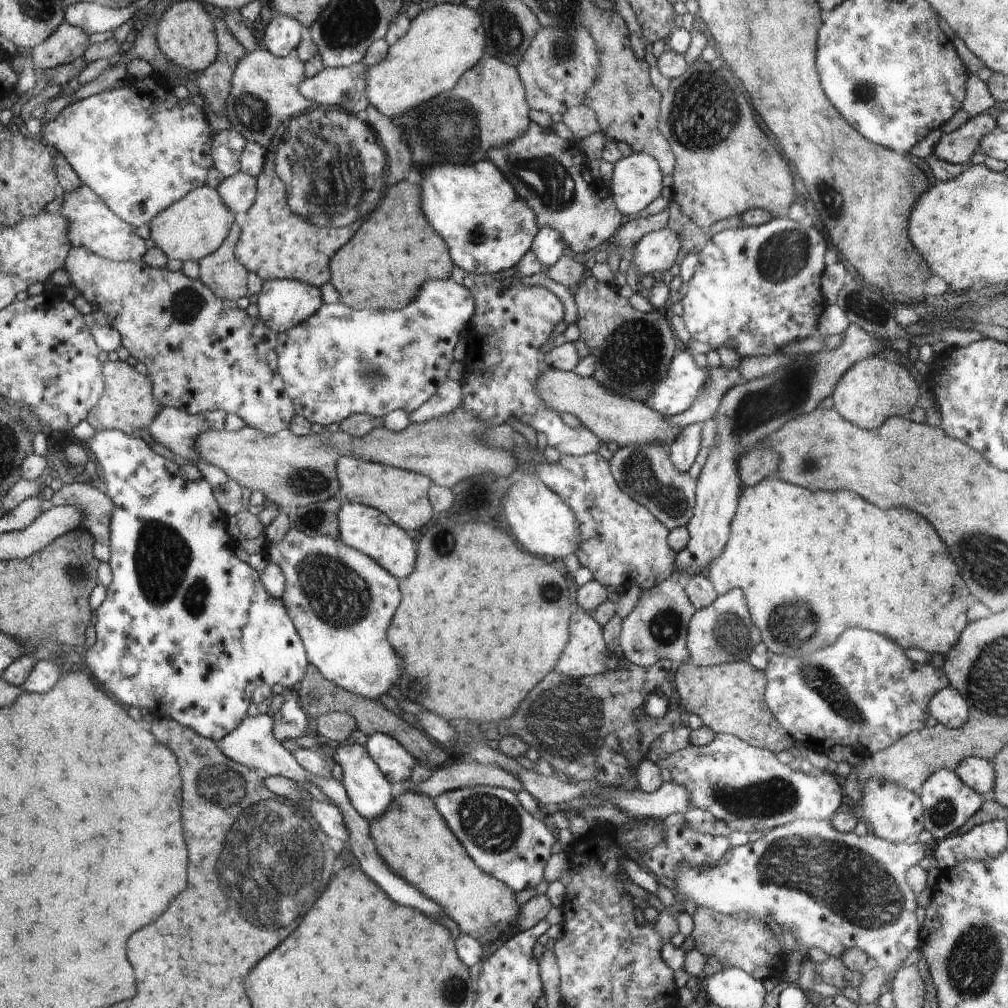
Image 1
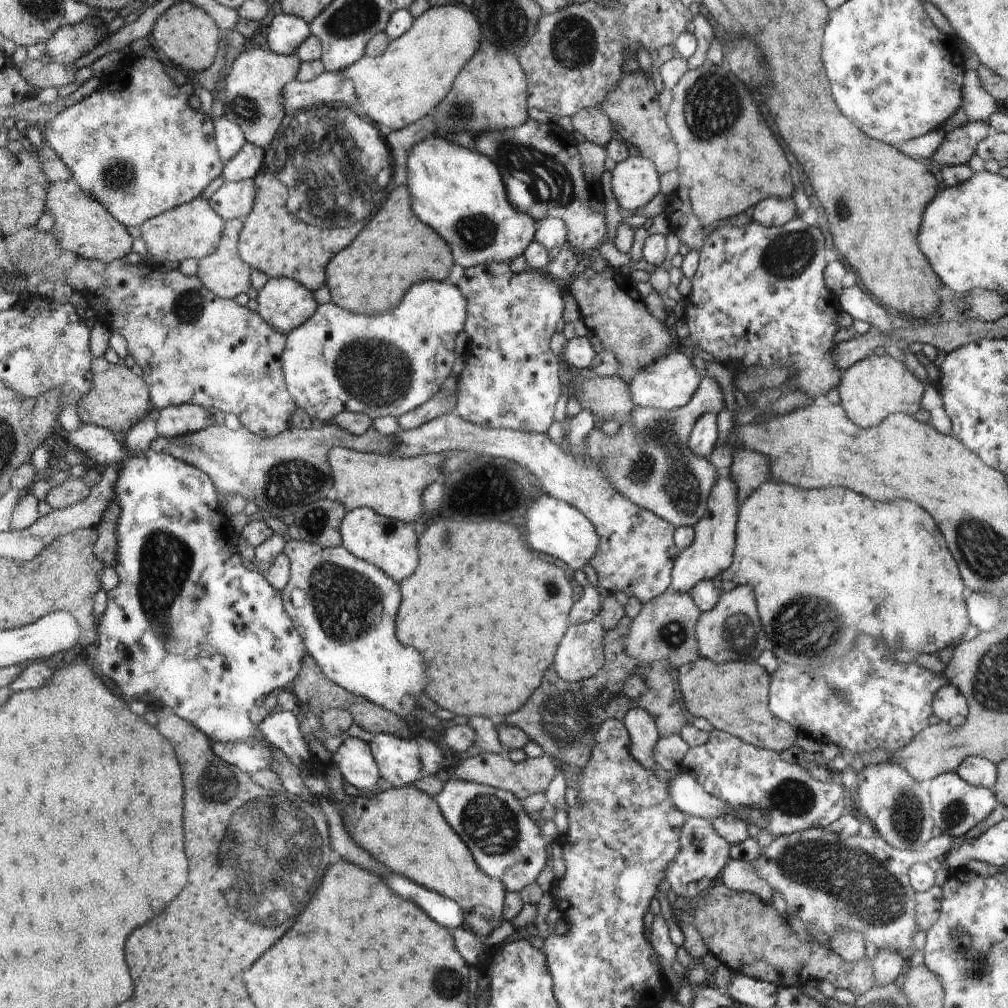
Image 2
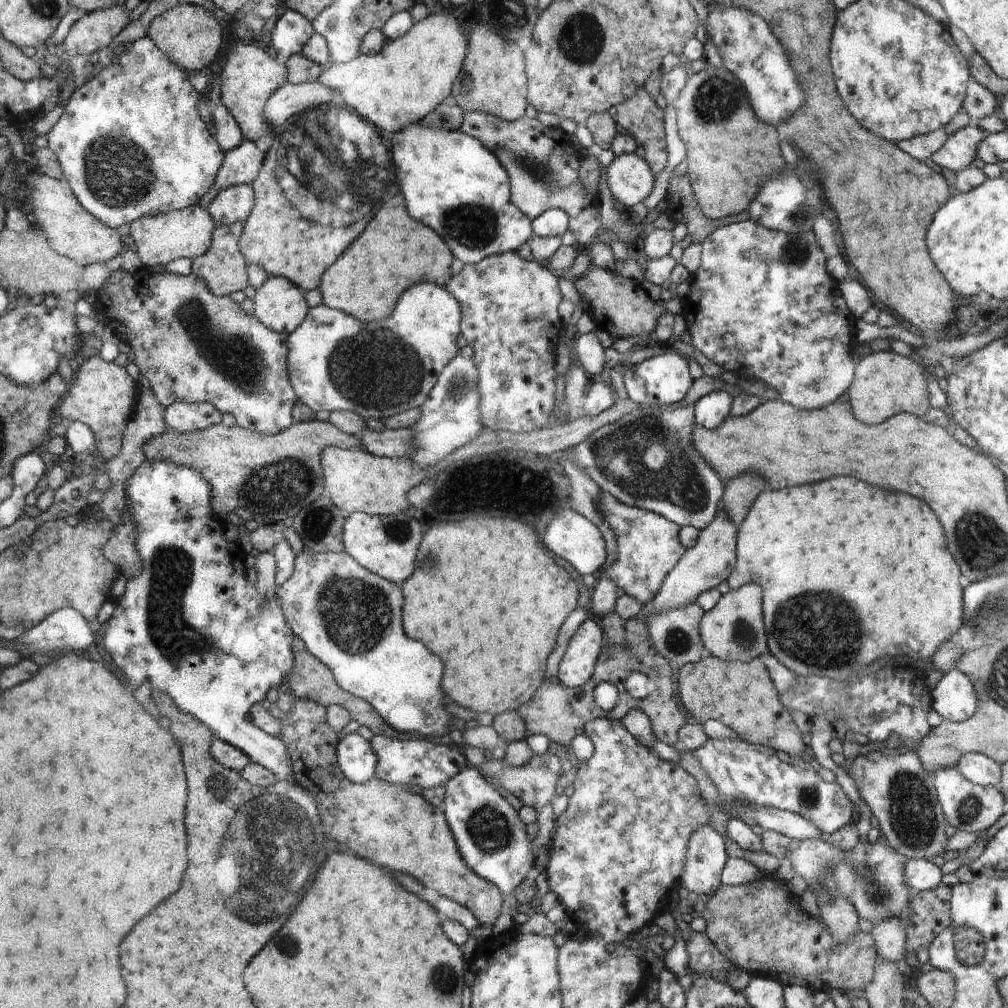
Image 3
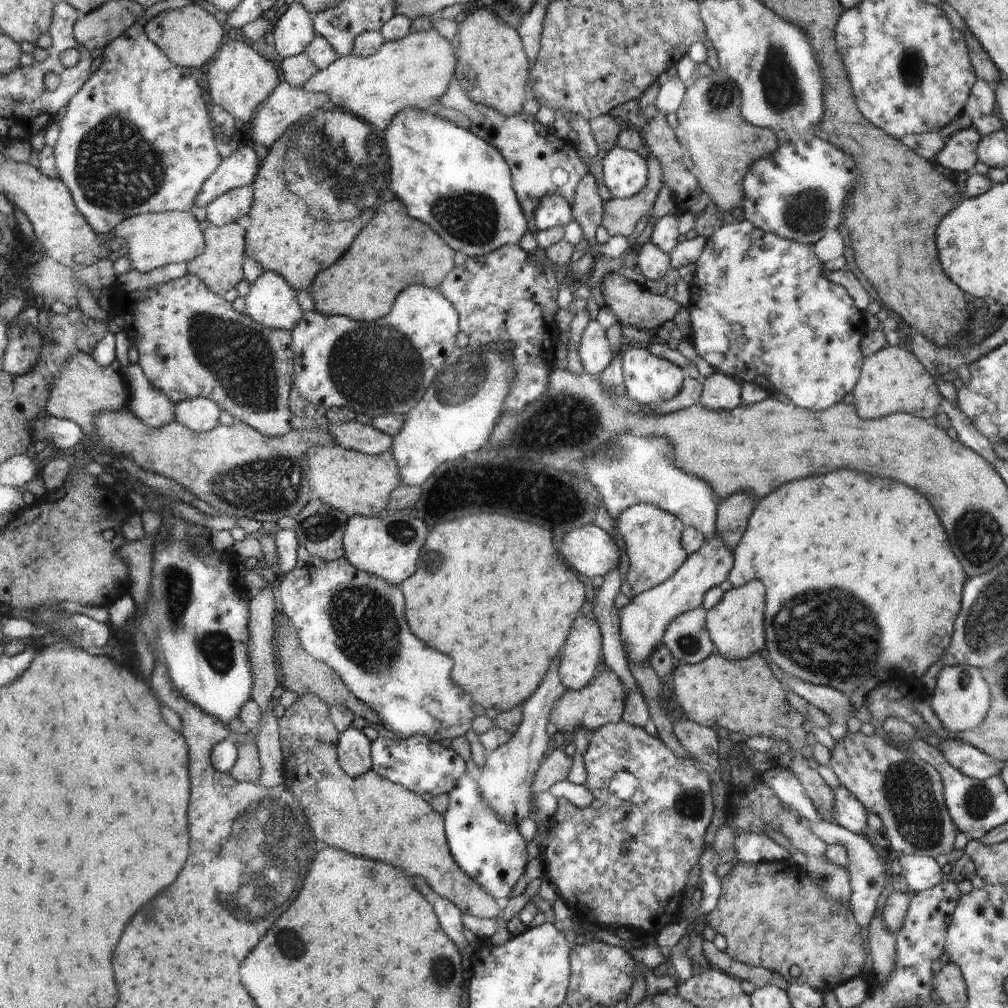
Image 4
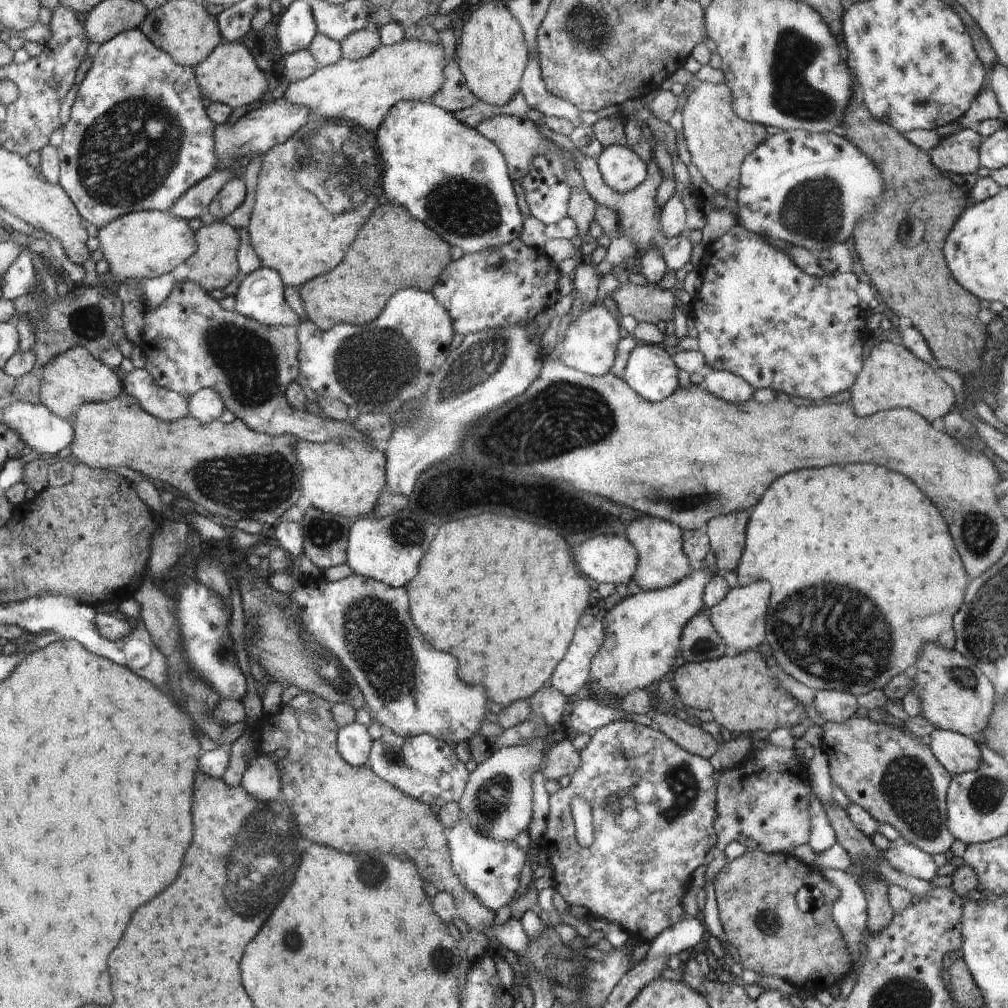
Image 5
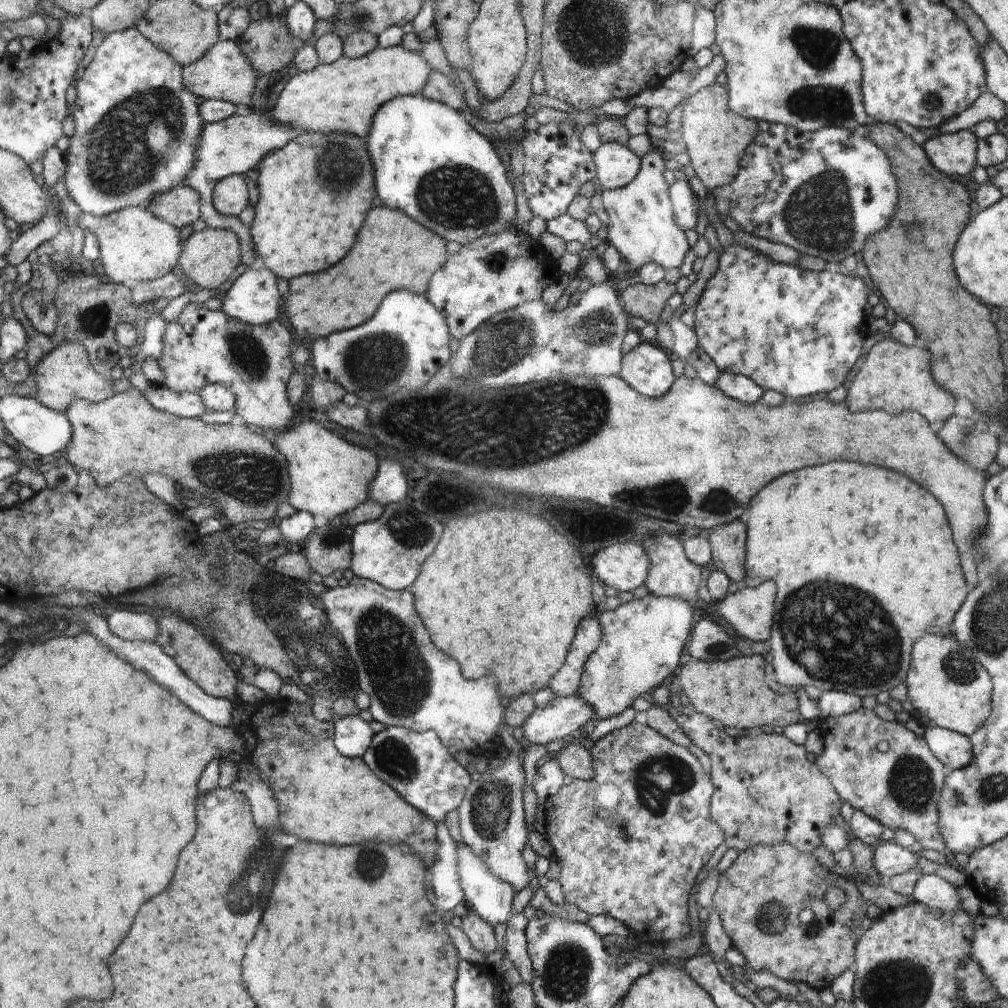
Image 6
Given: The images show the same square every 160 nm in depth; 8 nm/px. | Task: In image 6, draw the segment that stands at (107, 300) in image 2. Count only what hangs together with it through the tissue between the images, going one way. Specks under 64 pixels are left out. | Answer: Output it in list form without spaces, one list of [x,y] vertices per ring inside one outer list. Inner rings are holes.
[[[190,302],[179,311],[178,320],[165,320],[166,330],[162,336],[162,354],[157,359],[164,373],[163,385],[175,392],[200,393],[211,383],[221,383],[234,392],[236,398],[235,415],[238,421],[256,429],[269,437],[284,430],[294,428],[294,405],[289,401],[288,383],[293,377],[294,364],[290,360],[292,334],[284,322],[274,320],[266,325],[245,324],[230,318],[223,311],[213,312],[204,304]]]

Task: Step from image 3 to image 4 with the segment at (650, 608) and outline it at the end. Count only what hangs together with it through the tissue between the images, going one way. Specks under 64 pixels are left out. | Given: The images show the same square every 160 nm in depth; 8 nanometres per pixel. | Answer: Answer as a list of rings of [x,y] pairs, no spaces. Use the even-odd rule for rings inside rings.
[[[715,536],[694,553],[662,584],[631,596],[631,601],[619,611],[621,642],[633,663],[648,662],[655,649],[663,644],[663,636],[669,624],[683,612],[694,610],[703,603],[705,594],[728,578],[733,565],[733,551],[722,539]]]

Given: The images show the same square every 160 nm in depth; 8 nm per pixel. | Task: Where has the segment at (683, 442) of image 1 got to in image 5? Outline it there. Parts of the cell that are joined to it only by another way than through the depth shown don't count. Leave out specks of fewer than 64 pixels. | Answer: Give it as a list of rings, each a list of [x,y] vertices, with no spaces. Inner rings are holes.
[[[716,369],[705,376],[702,388],[705,388],[715,397],[728,402],[750,400],[755,391],[755,388],[750,386],[740,375]]]

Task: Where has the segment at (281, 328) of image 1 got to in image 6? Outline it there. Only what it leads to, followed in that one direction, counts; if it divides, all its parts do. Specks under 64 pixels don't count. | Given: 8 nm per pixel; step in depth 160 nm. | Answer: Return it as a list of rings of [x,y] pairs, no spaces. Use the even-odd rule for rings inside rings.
[[[248,269],[234,280],[222,302],[222,311],[230,318],[255,326],[273,323],[282,300],[270,270]]]

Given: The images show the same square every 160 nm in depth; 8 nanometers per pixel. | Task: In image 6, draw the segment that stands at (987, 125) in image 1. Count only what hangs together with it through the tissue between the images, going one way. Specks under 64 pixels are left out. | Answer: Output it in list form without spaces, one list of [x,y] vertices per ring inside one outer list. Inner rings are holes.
[[[972,130],[934,136],[922,145],[931,164],[944,175],[968,176],[977,164],[979,139]]]

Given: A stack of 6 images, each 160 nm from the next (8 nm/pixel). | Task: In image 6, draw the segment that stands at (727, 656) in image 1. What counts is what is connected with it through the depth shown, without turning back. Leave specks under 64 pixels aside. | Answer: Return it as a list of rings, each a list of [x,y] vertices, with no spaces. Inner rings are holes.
[[[770,580],[756,587],[746,587],[727,594],[712,607],[733,635],[764,642],[770,638],[776,590],[776,584]]]

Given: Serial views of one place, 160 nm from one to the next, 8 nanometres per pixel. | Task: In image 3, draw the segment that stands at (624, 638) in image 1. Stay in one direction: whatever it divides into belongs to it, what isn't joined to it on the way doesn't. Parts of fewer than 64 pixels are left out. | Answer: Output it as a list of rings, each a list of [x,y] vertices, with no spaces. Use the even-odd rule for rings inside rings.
[[[693,603],[682,608],[672,608],[672,610],[662,610],[654,616],[647,614],[645,618],[646,630],[650,632],[650,642],[654,644],[654,650],[668,661],[676,662],[680,666],[695,664],[702,660],[702,650],[704,644],[700,636],[700,620],[705,612],[698,604]]]

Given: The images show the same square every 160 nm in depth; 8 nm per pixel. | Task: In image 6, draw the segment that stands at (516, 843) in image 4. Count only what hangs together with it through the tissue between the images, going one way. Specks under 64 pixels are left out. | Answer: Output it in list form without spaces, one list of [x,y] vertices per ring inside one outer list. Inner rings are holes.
[[[465,843],[456,844],[456,872],[458,872],[464,900],[471,910],[493,927],[507,923],[510,919],[510,910],[512,910],[512,898],[514,898],[512,884],[490,874],[488,866]]]

